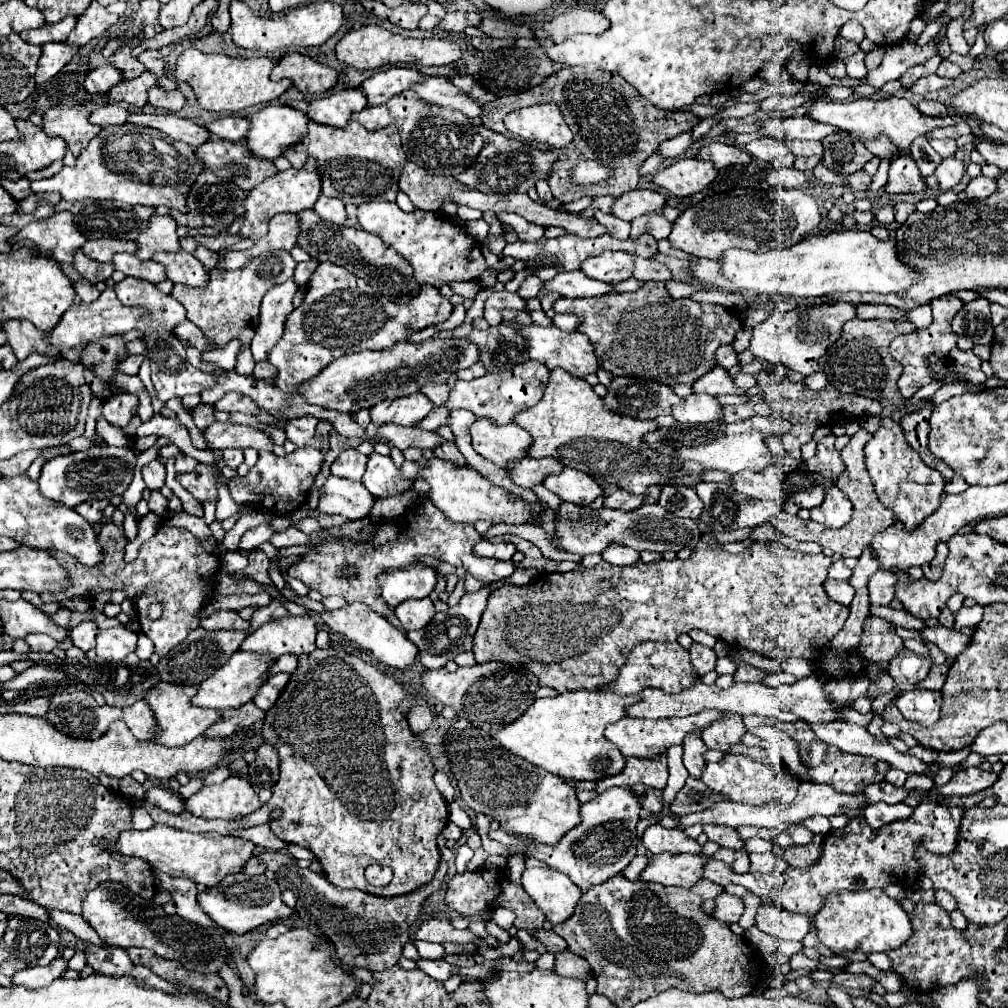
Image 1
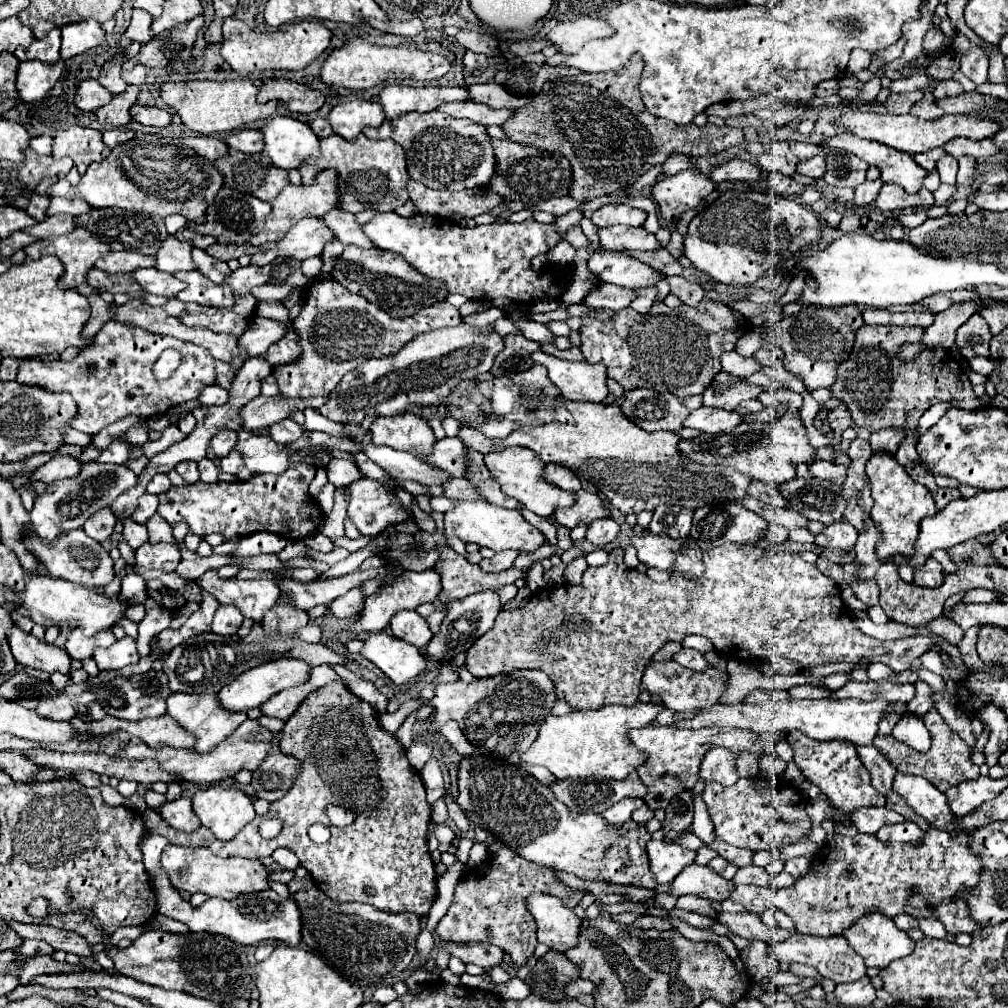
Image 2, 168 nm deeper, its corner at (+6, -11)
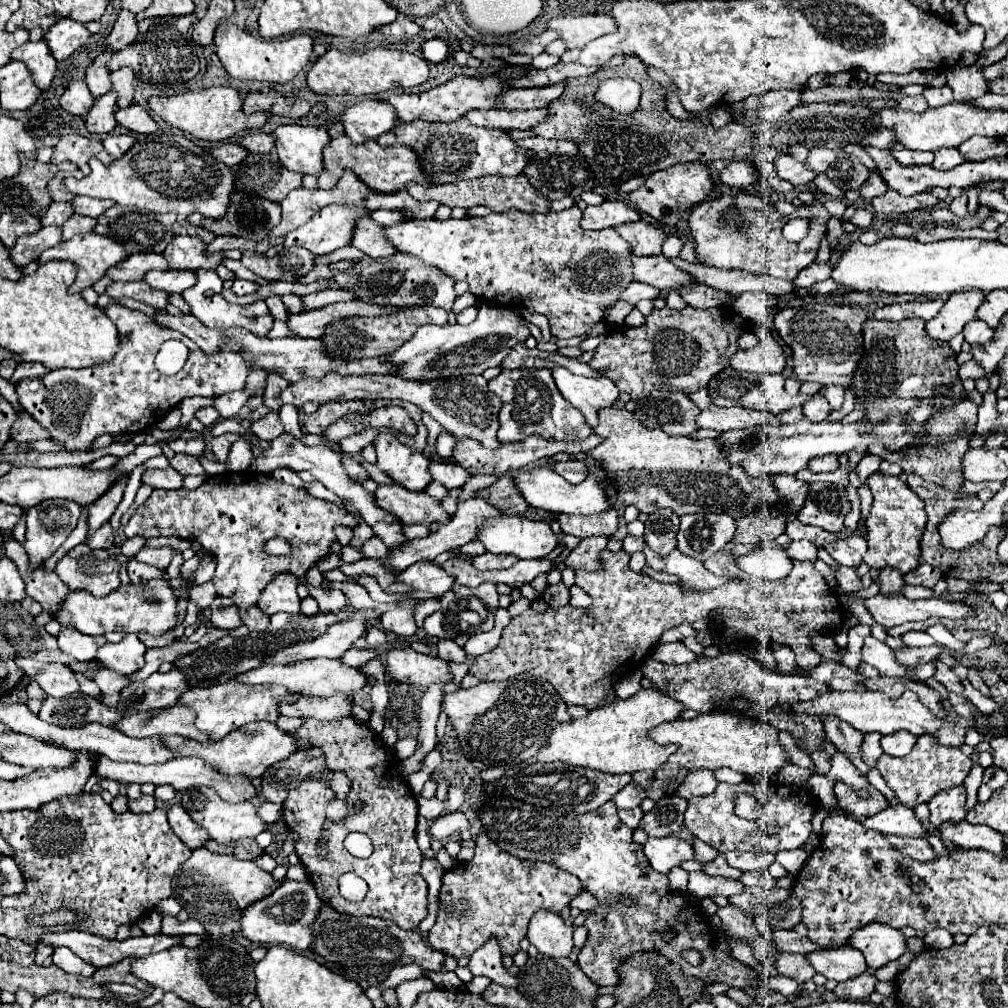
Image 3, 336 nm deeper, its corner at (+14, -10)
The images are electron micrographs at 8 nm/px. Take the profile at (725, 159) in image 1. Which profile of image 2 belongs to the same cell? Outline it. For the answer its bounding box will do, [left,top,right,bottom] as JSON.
[710,159,760,183]

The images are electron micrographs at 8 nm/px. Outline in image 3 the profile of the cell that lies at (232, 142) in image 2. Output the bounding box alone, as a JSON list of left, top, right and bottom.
[240,134,276,154]

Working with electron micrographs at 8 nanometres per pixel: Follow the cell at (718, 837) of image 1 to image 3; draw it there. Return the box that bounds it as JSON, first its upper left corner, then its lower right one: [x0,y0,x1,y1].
[726,852,774,870]

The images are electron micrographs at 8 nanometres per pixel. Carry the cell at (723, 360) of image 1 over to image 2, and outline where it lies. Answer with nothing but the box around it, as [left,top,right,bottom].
[720,351,760,377]

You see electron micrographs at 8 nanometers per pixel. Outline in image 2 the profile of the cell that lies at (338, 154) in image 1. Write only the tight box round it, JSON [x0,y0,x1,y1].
[298,135,408,213]

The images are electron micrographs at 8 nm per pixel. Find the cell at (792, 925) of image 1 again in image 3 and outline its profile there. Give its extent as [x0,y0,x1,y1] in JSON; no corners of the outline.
[806,946,868,982]

